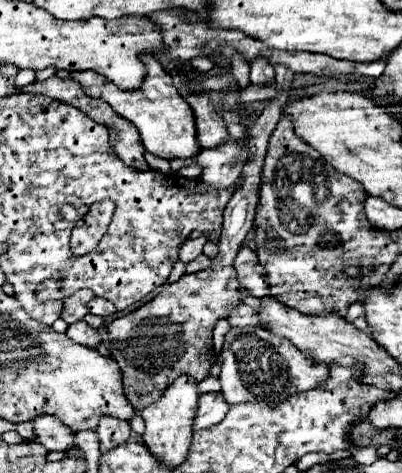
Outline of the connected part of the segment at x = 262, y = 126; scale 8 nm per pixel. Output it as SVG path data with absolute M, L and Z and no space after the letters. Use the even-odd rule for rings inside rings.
M275 67L275 83L279 95L271 99L269 107L257 117L257 121L251 127L251 153L253 159L243 169L243 187L231 197L231 203L225 211L223 221L223 243L219 243L219 255L213 259L211 267L201 273L183 275L177 283L165 285L161 293L139 307L137 311L131 311L107 325L107 335L111 339L111 353L113 359L121 365L125 373L125 389L135 405L137 411L147 407L159 399L166 387L169 387L177 377L189 375L193 381L203 381L213 363L215 363L215 349L213 349L213 327L219 319L227 319L231 309L243 303L243 297L239 293L239 283L235 275L233 261L239 251L239 243L245 239L245 235L253 227L255 209L257 209L257 193L255 193L255 179L259 179L263 157L267 151L269 137L279 123L281 109L289 99L289 87L295 73L285 67ZM143 369L155 369L155 371L143 371Z

